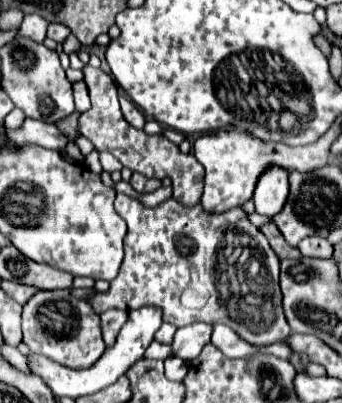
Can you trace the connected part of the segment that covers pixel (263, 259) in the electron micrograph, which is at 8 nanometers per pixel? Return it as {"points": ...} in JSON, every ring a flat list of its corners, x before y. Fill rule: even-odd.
{"points":[[117,194,115,210,127,222,125,258,117,278,111,280,109,290,93,296,91,300,91,306,99,314,111,308,129,312,141,306,157,306,163,310,163,322,169,322,177,328,193,322,221,322,225,326,231,326,231,330,235,330,243,340,257,346,283,342,291,334,291,328,281,308,279,258,269,248,267,238,247,220,247,214,241,206,221,214,209,214,201,208,201,204,189,208,175,198,169,198,155,208,147,208,135,198],[235,252,237,264,229,264]]}

